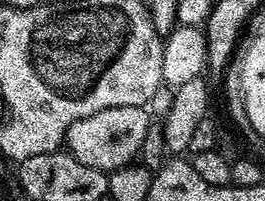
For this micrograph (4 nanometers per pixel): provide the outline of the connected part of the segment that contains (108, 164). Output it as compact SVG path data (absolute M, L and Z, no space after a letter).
M141 105L136 107L108 107L104 111L96 111L84 119L76 119L72 127L68 127L65 148L80 163L88 163L88 167L96 167L103 171L119 169L131 164L134 157L142 149L146 136L150 133L151 114Z

